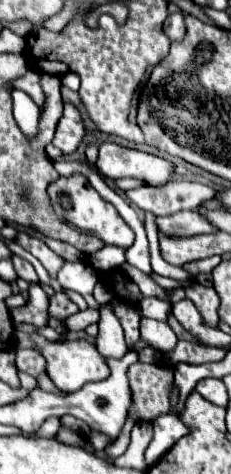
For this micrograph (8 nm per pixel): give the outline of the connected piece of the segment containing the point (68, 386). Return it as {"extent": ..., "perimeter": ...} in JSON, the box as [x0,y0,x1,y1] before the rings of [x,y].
{"extent":[16,330,110,392],"perimeter":[[[16,330],[16,348],[38,348],[46,360],[46,374],[54,382],[54,386],[62,392],[80,390],[90,380],[104,380],[108,378],[110,370],[104,358],[98,354],[96,346],[88,340],[66,340],[66,342],[50,342],[40,334],[24,334]]]}

